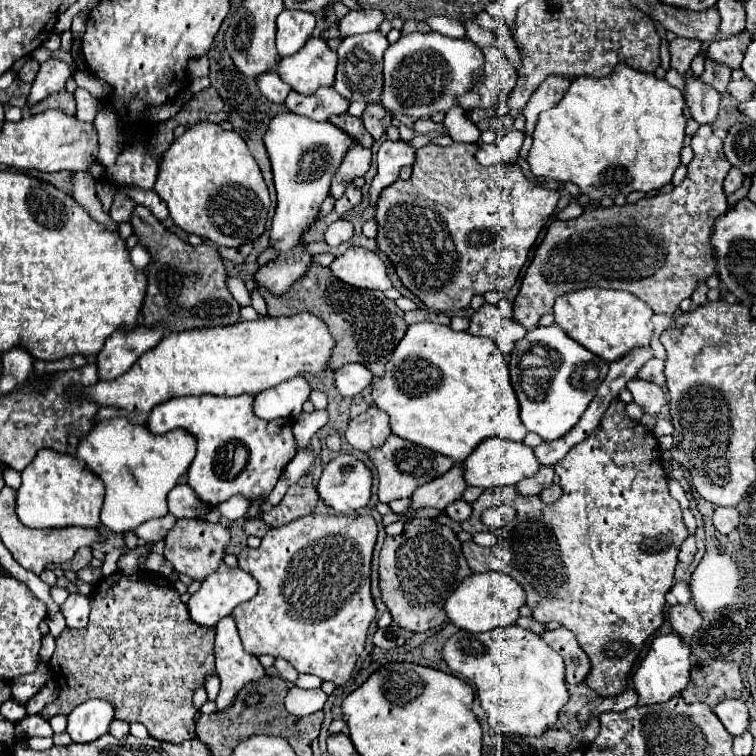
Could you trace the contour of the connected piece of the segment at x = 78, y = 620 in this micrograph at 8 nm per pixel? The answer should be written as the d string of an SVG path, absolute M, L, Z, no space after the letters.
M71 593L67 597L67 601L61 605L61 613L65 615L67 627L75 627L81 629L87 625L87 617L89 617L89 599L85 595L79 593Z

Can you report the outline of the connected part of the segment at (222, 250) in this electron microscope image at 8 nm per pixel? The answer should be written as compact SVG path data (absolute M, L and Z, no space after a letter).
M245 243L243 247L219 247L217 249L219 255L227 261L233 261L233 263L243 263L245 257L251 253L251 243Z

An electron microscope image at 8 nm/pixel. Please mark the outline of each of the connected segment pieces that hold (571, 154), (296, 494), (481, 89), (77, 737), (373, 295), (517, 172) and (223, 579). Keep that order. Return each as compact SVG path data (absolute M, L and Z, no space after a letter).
M625 63L615 65L611 75L601 79L573 79L561 103L539 115L527 163L533 175L553 181L571 181L593 201L611 197L611 189L645 193L661 189L663 185L671 183L671 177L679 167L679 151L685 141L683 107L685 99L679 89L671 87L665 79L657 79L651 73L639 73Z
M303 475L281 499L279 505L275 505L271 511L261 513L261 519L269 527L281 527L287 525L299 517L305 517L313 513L315 505L319 501L317 487L313 485L313 475Z
M497 47L483 49L485 77L479 87L459 99L463 109L497 109L497 115L507 115L507 101L517 85L517 71Z
M89 699L77 705L67 717L67 733L75 743L91 743L109 733L115 711L111 703L101 699Z
M311 261L307 275L303 275L299 283L293 283L287 295L271 295L267 287L259 287L259 293L267 303L267 313L273 317L311 313L327 323L335 339L335 351L327 363L327 369L333 371L345 363L361 363L373 375L383 377L385 363L389 361L391 353L395 351L409 327L403 319L403 311L395 305L395 301L387 299L379 291L367 291L351 287L349 283L339 283L339 279L331 275L331 269L321 267L317 261Z
M453 143L449 147L425 145L417 149L411 179L397 179L381 193L375 207L379 249L395 265L401 283L435 311L465 309L473 295L483 295L485 291L509 291L559 201L559 191L535 187L525 179L517 163L483 167L475 159L477 147L477 143Z
M221 561L219 569L215 573L211 573L203 583L201 583L201 589L197 593L191 595L189 603L187 603L187 609L189 609L189 615L195 623L203 625L203 627L215 627L219 623L219 619L223 619L225 615L231 615L231 611L243 603L243 601L249 601L253 599L257 593L257 583L255 579L243 571L241 567L227 567L225 561Z

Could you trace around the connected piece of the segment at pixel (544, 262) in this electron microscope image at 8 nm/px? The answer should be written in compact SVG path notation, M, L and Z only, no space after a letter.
M701 125L699 131L693 135L691 143L693 143L693 153L695 153L695 157L693 157L693 161L687 165L687 177L685 177L683 183L677 185L671 193L661 193L659 197L645 197L645 199L639 199L639 201L633 203L633 205L627 203L627 205L623 205L623 207L611 205L611 207L599 207L599 209L585 209L585 211L583 211L577 219L573 219L573 221L559 221L559 219L555 219L555 221L547 227L547 233L545 233L541 245L537 247L535 257L533 257L533 261L531 261L527 273L525 273L525 279L523 279L523 283L521 283L521 291L519 291L519 295L517 295L515 303L513 303L513 311L515 311L513 319L519 321L525 329L533 329L533 327L537 327L537 321L539 321L541 315L553 311L553 303L555 303L555 299L557 299L559 295L569 293L569 291L575 291L575 289L583 289L583 287L603 287L603 289L623 289L623 291L629 291L629 293L637 295L641 301L645 301L645 303L653 309L653 313L673 313L673 311L679 307L679 303L681 303L683 299L691 297L693 291L695 291L701 283L705 283L705 281L715 273L715 261L713 261L709 237L711 237L711 227L713 227L715 217L719 217L721 213L725 213L727 207L729 207L729 205L727 205L727 195L725 195L725 191L723 191L723 179L725 179L727 171L731 169L731 163L727 161L727 157L725 157L725 153L723 153L723 143L721 143L721 139L717 139L717 137L713 135L713 131L711 131L709 125Z

